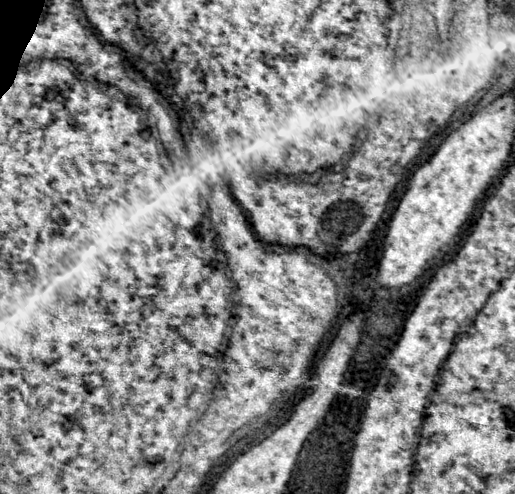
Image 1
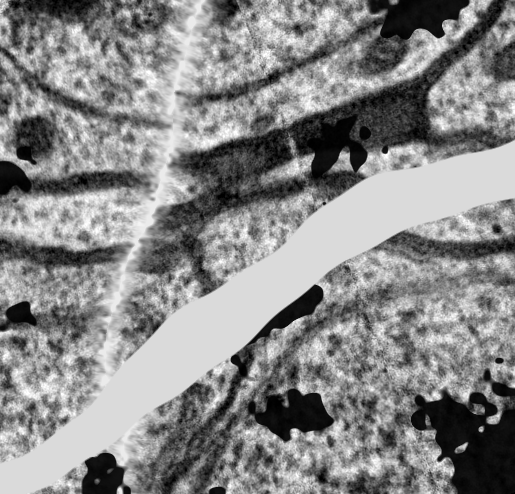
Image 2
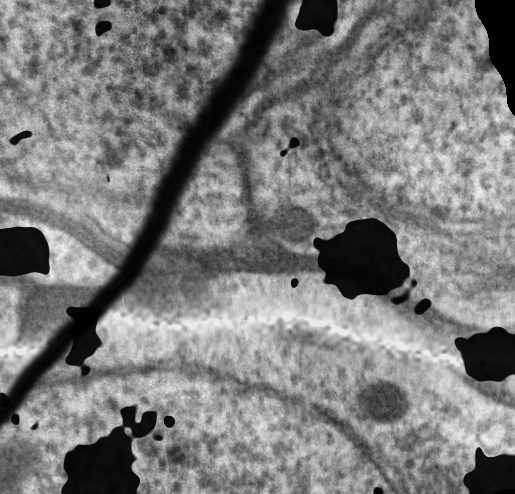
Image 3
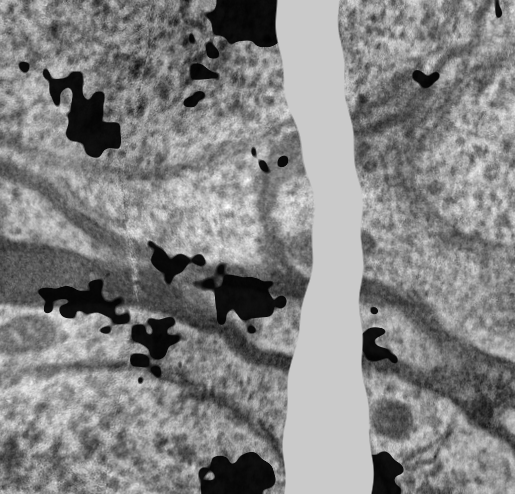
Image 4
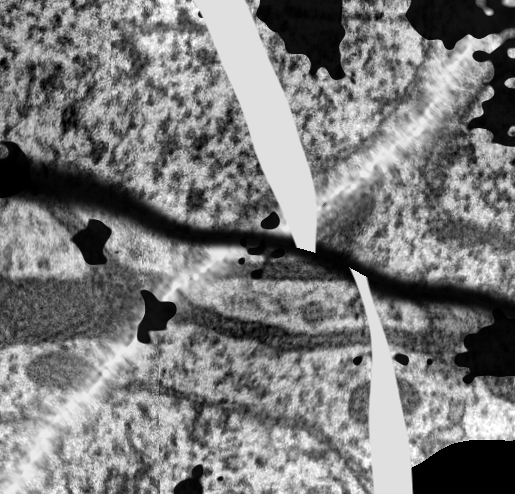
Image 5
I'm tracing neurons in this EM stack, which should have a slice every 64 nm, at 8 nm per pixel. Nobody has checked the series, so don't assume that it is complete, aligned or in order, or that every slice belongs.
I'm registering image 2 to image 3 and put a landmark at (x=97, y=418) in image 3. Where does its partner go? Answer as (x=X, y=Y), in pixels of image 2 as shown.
(x=309, y=12)

